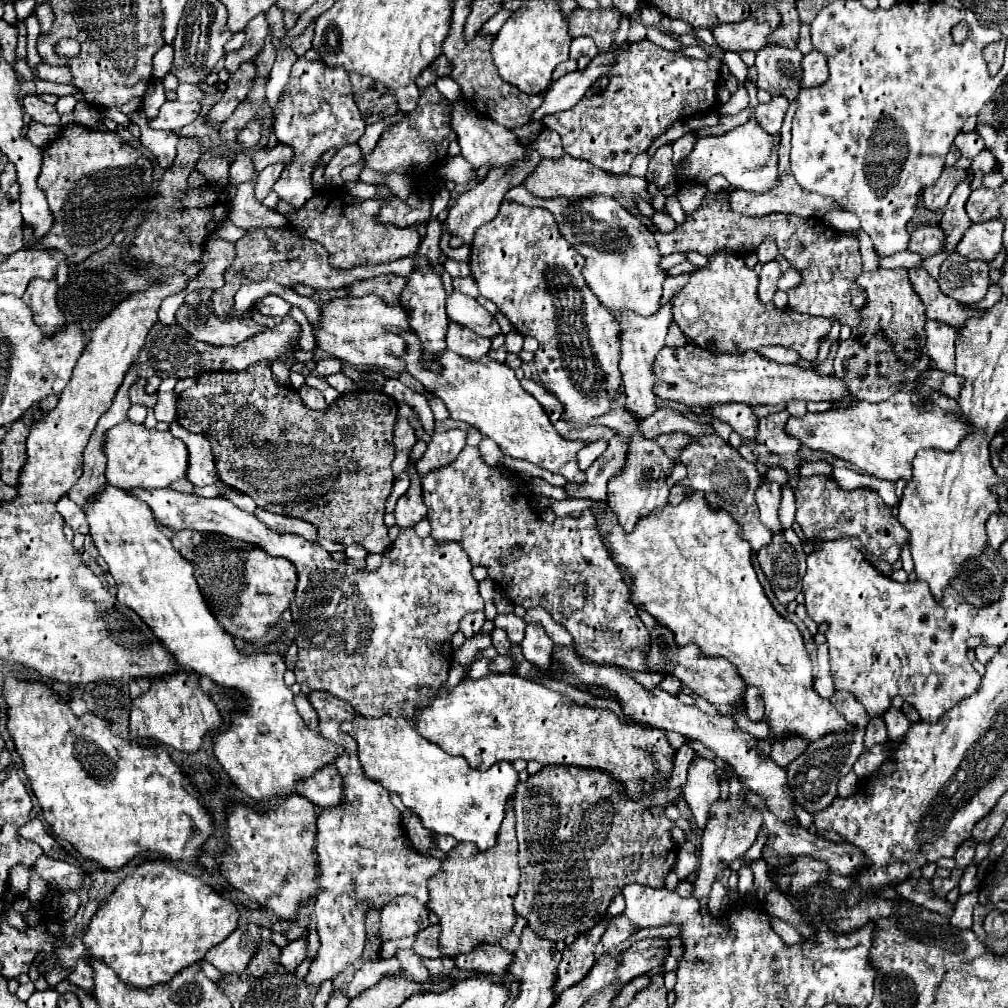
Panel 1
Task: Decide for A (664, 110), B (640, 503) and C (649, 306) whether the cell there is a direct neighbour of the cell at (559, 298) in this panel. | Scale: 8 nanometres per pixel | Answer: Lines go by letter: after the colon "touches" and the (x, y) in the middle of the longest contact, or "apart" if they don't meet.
A: apart
B: touches (600, 414)
C: touches (568, 244)

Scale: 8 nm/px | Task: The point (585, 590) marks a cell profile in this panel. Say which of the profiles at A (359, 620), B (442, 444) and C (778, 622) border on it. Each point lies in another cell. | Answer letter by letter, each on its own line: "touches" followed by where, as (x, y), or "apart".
A: touches (456, 544)
B: touches (446, 465)
C: touches (602, 540)

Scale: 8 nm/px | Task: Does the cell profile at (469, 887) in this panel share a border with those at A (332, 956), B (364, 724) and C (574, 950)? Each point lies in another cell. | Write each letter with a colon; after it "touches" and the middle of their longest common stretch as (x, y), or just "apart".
A: touches (428, 879)
B: touches (495, 836)
C: apart

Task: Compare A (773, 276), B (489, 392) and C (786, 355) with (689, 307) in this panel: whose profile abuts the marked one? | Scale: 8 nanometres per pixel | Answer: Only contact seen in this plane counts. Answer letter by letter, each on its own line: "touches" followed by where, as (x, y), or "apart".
A: touches (758, 295)
B: apart
C: touches (780, 346)

